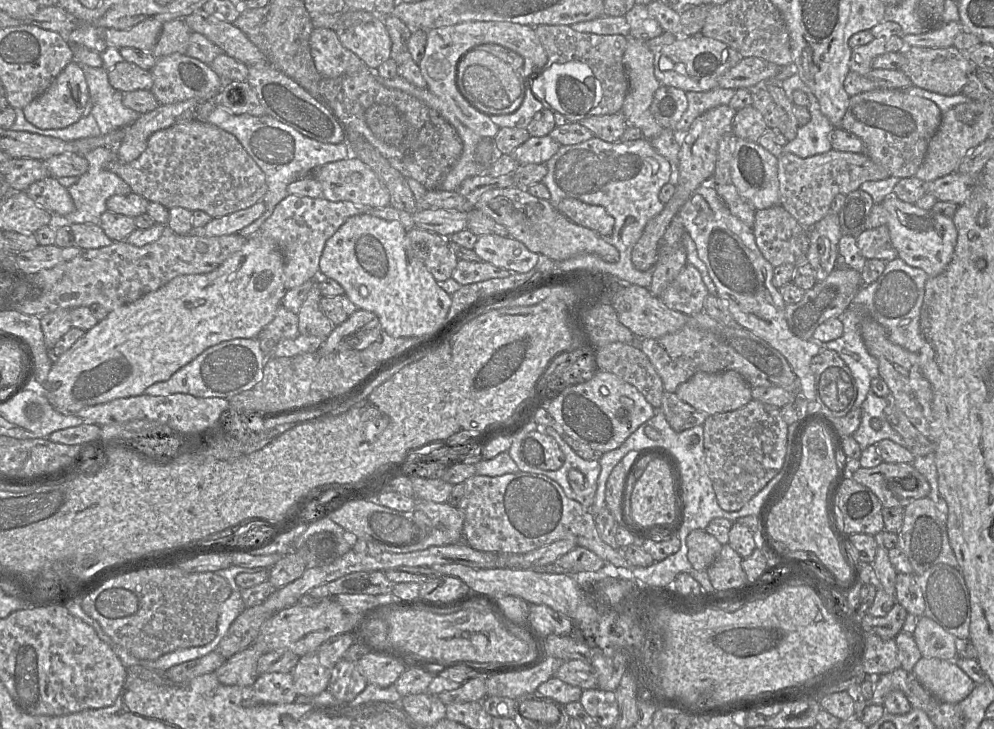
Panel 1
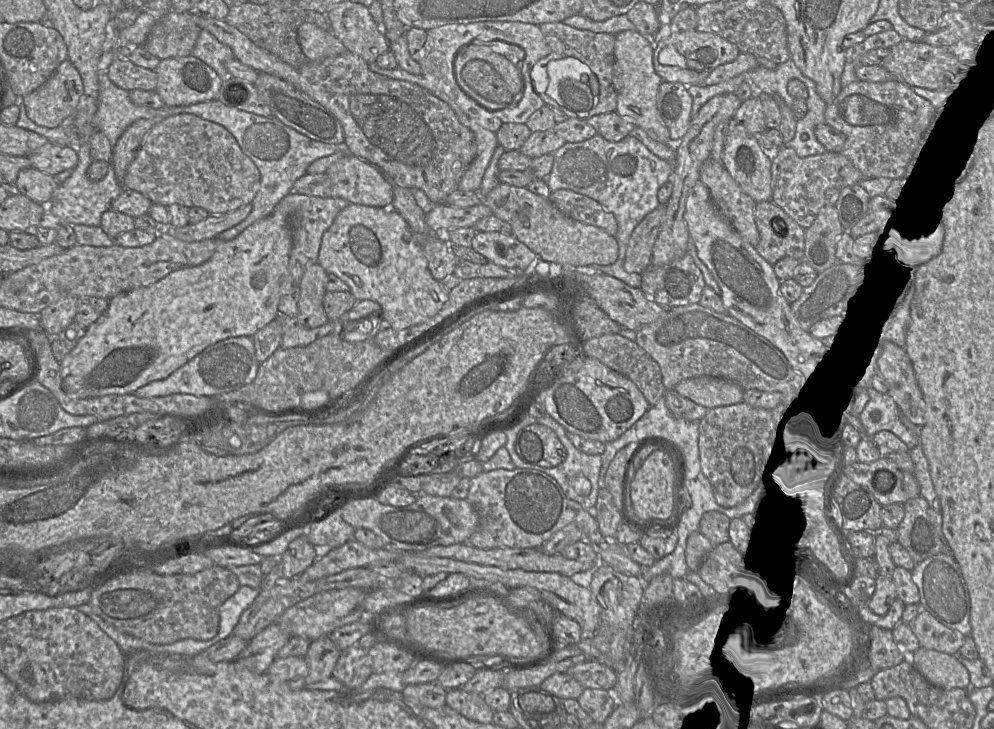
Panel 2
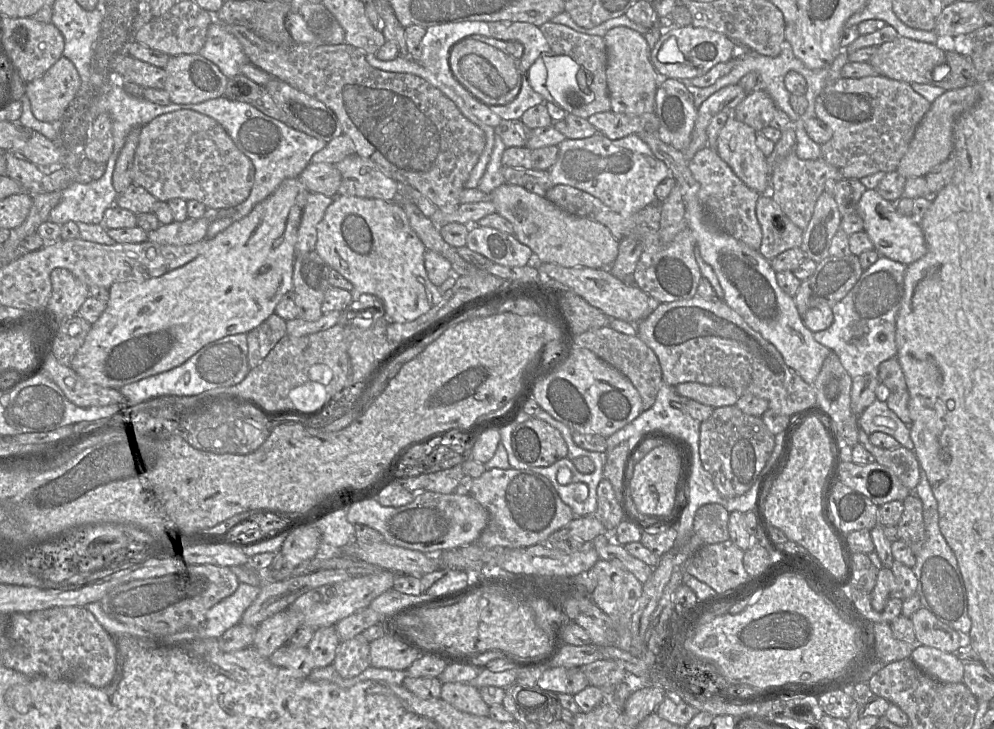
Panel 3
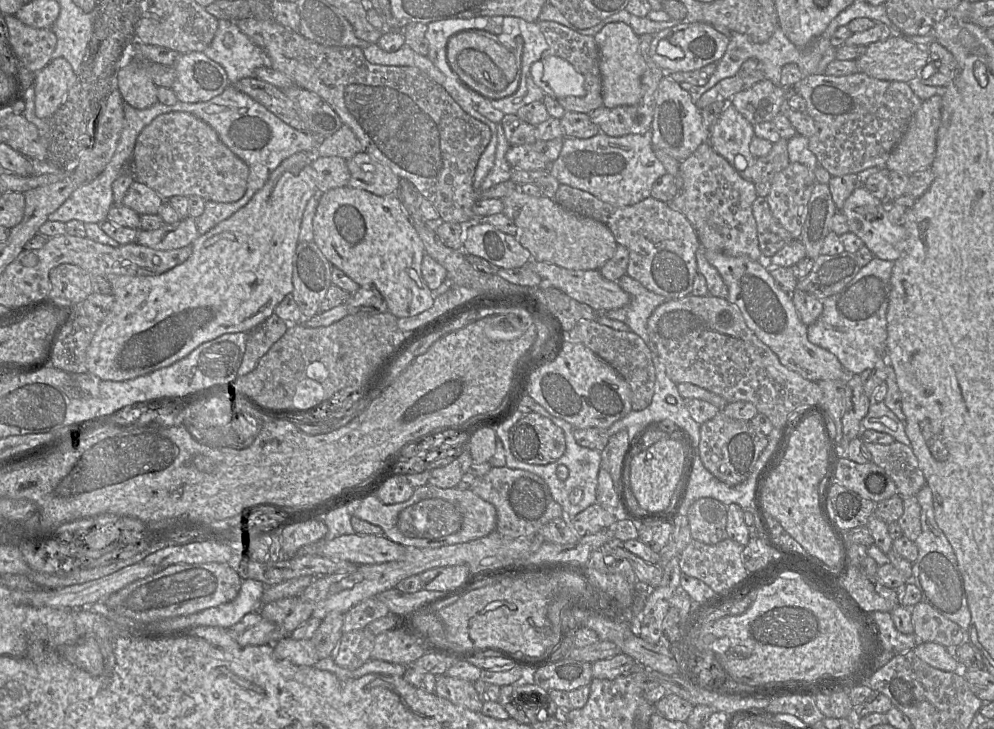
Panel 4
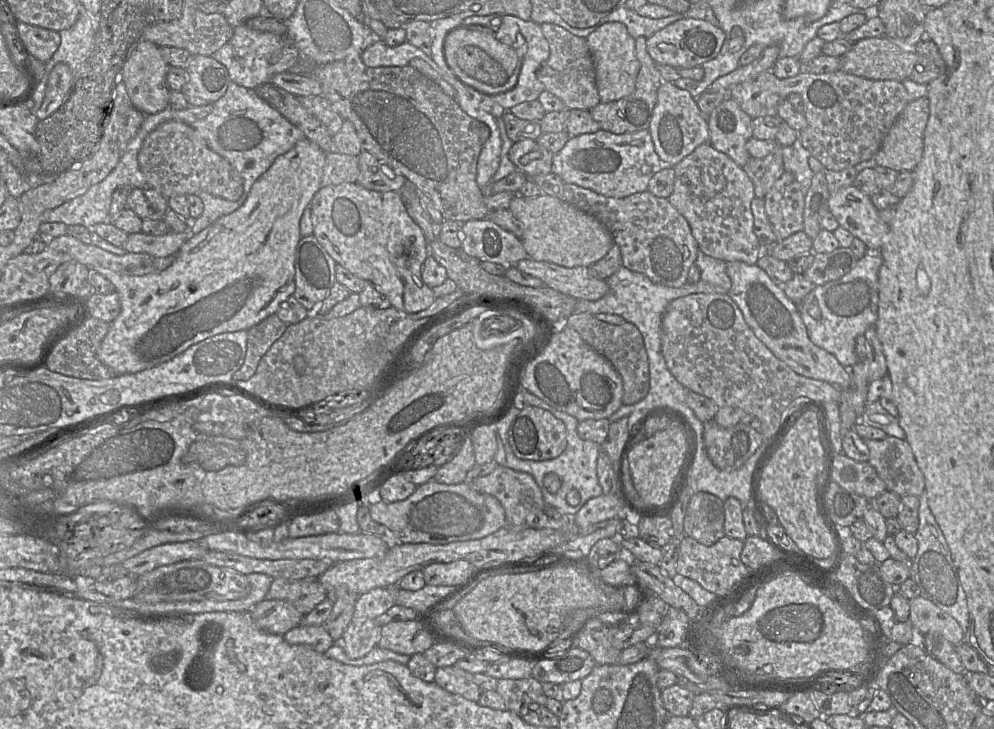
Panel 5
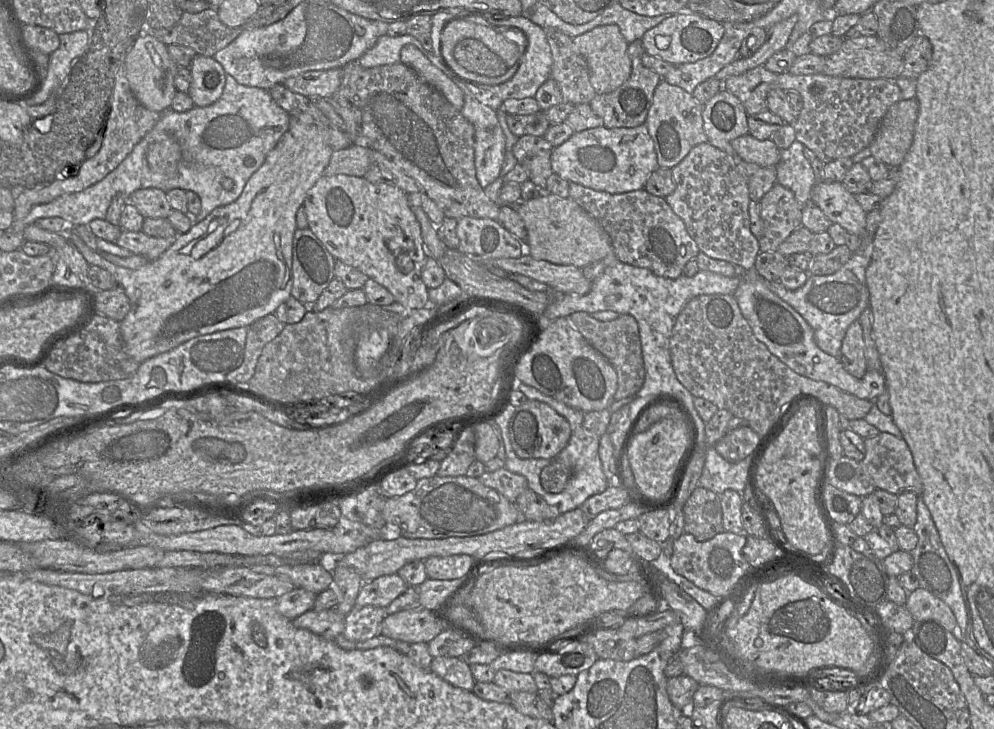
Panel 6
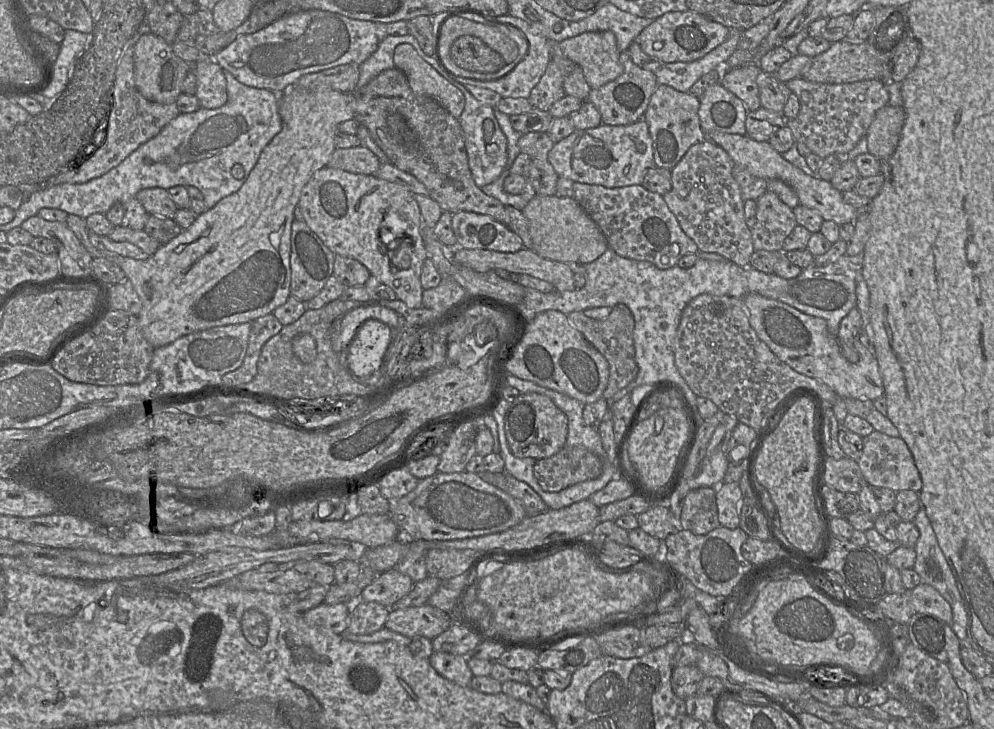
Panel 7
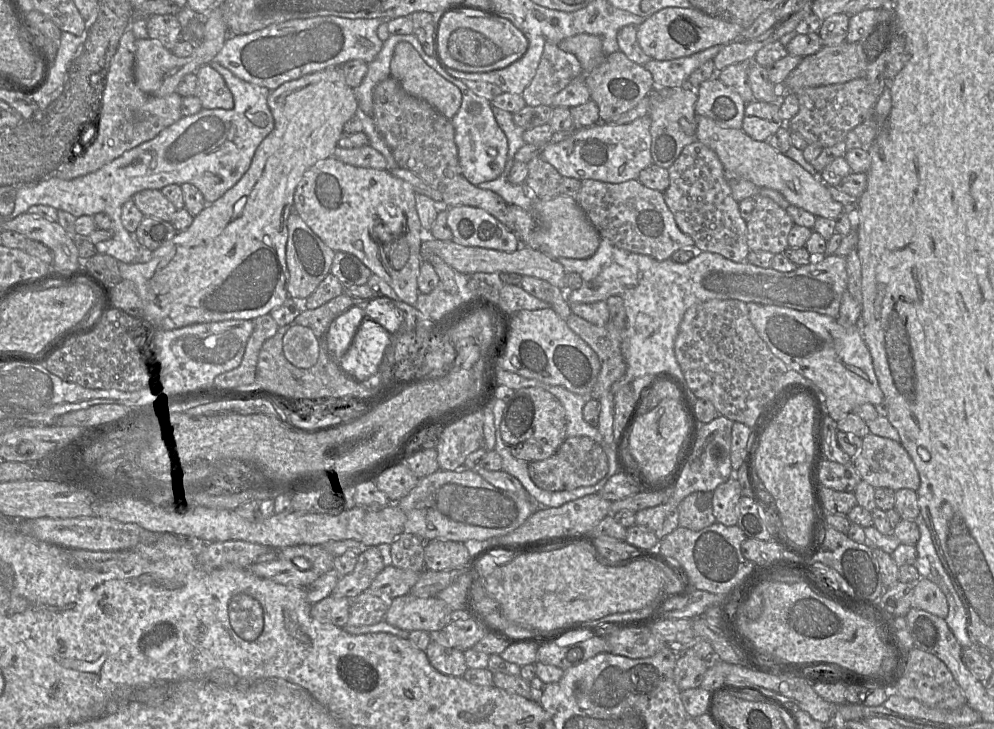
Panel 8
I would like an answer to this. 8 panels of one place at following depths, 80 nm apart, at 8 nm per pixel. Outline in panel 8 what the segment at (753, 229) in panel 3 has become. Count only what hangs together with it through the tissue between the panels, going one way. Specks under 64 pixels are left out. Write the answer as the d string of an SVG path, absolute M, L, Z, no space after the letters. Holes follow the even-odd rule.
M699 141L693 142L683 148L680 156L668 168L669 187L663 192L664 200L680 230L694 240L698 250L718 253L734 262L744 262L750 253L746 221L740 215L739 203L732 196L724 172L723 164L712 149Z

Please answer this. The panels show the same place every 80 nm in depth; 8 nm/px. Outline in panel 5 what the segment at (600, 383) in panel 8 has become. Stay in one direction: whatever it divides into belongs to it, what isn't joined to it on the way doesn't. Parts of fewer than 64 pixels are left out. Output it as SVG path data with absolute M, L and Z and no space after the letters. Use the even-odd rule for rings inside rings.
M573 313L568 317L567 325L574 328L588 345L607 358L620 374L623 404L635 404L647 395L650 388L648 355L643 336L634 324L626 321L621 325L613 325L598 320L590 313Z

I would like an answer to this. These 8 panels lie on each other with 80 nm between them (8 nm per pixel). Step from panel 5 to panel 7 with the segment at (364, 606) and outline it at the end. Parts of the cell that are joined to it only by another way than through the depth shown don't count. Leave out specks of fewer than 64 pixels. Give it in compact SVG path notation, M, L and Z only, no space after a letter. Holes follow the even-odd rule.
M392 568L379 573L372 583L363 589L358 600L393 607L399 599L410 592L414 583L408 575Z

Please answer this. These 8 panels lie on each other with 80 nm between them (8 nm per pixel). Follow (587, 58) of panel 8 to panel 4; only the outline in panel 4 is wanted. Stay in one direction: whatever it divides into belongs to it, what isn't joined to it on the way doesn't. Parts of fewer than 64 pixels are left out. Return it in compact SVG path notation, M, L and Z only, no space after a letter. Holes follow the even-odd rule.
M623 22L604 26L595 36L600 55L603 106L631 106L639 103L643 95L642 76L645 61L639 50L639 36Z

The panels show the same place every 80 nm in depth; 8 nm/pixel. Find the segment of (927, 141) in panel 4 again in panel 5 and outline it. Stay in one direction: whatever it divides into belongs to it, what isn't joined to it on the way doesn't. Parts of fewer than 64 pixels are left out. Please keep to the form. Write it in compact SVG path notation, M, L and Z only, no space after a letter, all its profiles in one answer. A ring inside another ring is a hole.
M927 97L914 99L898 116L873 158L878 166L897 172L914 171L923 155L924 131L929 118Z

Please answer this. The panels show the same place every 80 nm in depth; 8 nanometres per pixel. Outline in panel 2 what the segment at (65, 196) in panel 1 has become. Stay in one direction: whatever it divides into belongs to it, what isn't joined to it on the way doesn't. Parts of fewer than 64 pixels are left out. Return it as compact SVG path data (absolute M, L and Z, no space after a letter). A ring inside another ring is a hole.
M30 167L19 172L13 191L26 196L35 203L48 205L58 186L53 176Z

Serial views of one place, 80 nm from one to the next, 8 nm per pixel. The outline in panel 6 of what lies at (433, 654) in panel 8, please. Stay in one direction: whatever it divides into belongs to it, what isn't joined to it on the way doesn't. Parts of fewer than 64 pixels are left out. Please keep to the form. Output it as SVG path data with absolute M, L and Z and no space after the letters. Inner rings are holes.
M434 657L430 670L453 686L467 691L472 691L476 683L470 666L459 657Z

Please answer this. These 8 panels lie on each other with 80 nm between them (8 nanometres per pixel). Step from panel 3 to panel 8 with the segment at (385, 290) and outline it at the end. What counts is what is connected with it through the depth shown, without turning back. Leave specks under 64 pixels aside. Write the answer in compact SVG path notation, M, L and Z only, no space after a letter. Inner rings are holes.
M329 157L317 162L303 175L295 190L294 210L326 246L334 252L345 252L356 256L373 274L390 285L399 300L415 305L420 293L417 279L422 265L421 244L423 235L429 233L421 226L416 210L415 194L411 184L393 176L387 169L354 167ZM392 244L406 245L410 251L409 260L401 270L395 270L389 263L389 247Z

